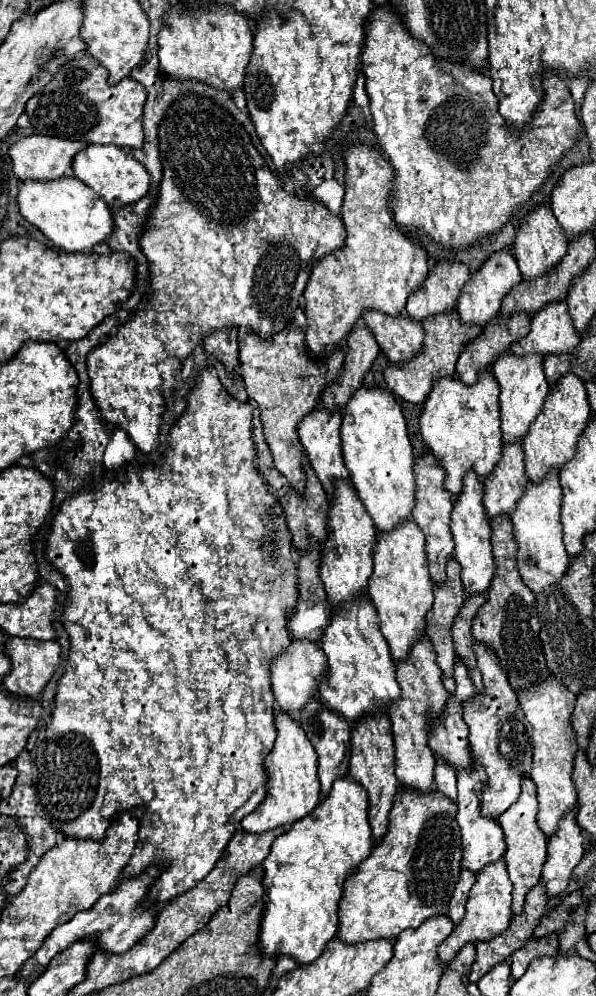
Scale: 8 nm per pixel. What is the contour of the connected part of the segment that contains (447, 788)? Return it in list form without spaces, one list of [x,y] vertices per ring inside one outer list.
[[[436,763],[434,779],[436,779],[436,791],[444,793],[450,801],[456,801],[456,775],[454,775],[454,771],[450,771],[450,767],[442,767],[442,763]]]

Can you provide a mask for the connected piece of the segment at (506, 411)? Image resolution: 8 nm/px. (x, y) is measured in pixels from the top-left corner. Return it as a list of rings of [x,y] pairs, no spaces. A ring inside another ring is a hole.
[[[502,355],[498,363],[494,363],[492,373],[500,385],[500,409],[502,409],[502,441],[504,443],[522,443],[528,435],[530,425],[542,413],[546,395],[550,387],[546,383],[542,371],[542,359],[518,359],[516,355]]]

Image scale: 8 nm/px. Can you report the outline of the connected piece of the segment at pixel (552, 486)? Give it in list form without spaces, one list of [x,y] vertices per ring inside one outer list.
[[[552,473],[538,485],[528,481],[526,491],[518,501],[518,509],[512,513],[514,537],[518,543],[518,553],[516,553],[518,571],[524,583],[536,595],[544,591],[544,583],[558,583],[568,573],[570,567],[570,555],[566,553],[562,541],[560,507],[562,507],[562,487],[558,481],[558,473]]]

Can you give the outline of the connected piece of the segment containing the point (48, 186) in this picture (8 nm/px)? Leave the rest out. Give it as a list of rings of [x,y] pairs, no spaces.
[[[64,177],[54,181],[22,181],[18,207],[28,223],[36,225],[58,249],[68,253],[92,251],[98,243],[104,243],[114,231],[114,219],[108,203],[76,177]]]

